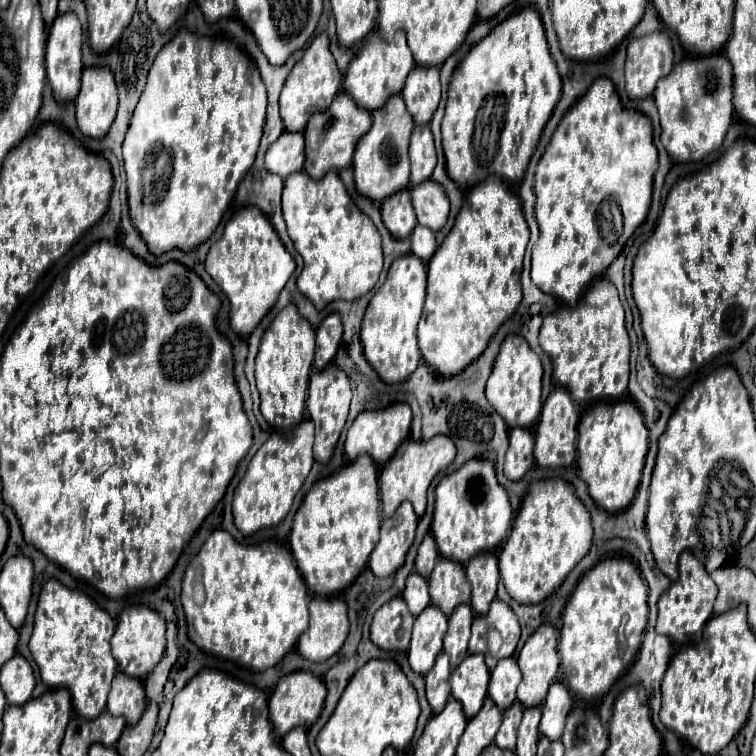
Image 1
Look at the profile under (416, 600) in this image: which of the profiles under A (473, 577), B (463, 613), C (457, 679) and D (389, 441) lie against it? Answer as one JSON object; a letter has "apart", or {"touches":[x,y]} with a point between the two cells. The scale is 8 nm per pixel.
{"A":"apart","B":"apart","C":"apart","D":"apart"}

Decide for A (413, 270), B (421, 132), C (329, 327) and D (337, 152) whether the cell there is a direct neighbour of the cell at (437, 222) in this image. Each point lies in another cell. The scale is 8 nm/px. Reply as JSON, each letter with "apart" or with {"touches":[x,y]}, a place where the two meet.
{"A":"apart","B":{"touches":[420,182]},"C":"apart","D":"apart"}

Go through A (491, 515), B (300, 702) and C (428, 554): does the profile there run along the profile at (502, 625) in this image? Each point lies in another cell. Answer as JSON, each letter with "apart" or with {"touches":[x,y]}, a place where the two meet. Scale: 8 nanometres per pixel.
{"A":"apart","B":"apart","C":"apart"}

